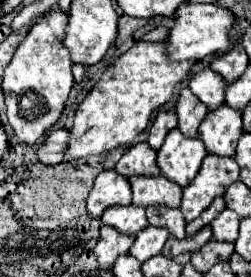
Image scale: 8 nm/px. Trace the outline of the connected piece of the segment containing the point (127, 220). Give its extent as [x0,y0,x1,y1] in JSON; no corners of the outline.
[101,206,149,236]

